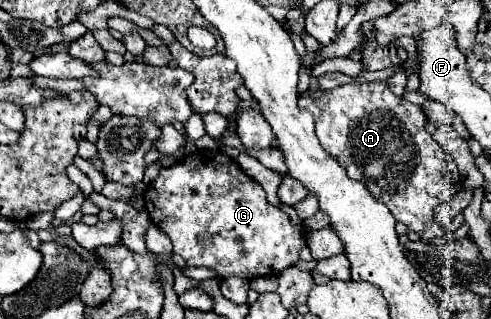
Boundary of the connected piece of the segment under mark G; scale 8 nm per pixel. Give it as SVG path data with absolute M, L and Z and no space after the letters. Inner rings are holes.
M198 149L196 153L176 161L176 165L160 169L160 175L144 193L144 207L152 223L170 237L176 255L190 265L212 269L220 279L240 277L252 281L256 277L280 275L286 267L292 267L300 259L300 249L308 243L306 229L302 225L294 225L284 211L270 205L264 189L220 149Z

